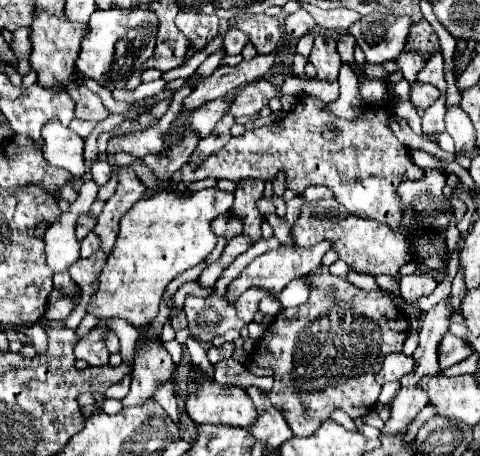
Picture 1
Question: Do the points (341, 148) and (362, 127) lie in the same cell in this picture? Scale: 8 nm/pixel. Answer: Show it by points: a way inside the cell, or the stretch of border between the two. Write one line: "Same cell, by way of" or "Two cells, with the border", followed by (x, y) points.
Same cell, by way of (348, 135)

